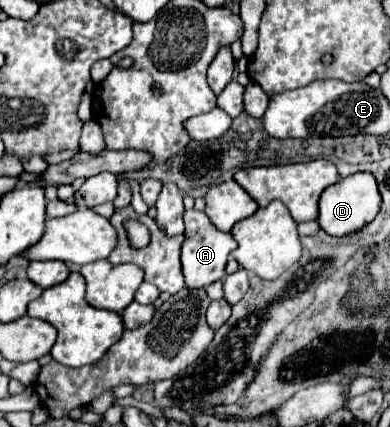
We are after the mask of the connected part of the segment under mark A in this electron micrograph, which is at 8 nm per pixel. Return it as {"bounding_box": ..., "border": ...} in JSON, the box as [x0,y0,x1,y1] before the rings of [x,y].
{"bounding_box":[182,209,236,289],"border":[[[190,209],[190,211],[184,213],[184,221],[186,221],[186,233],[184,233],[186,239],[182,243],[182,271],[184,271],[184,277],[186,277],[186,285],[190,289],[208,287],[210,283],[224,277],[228,253],[232,249],[236,249],[236,241],[230,233],[214,229],[212,221],[208,221],[204,211]]]}

